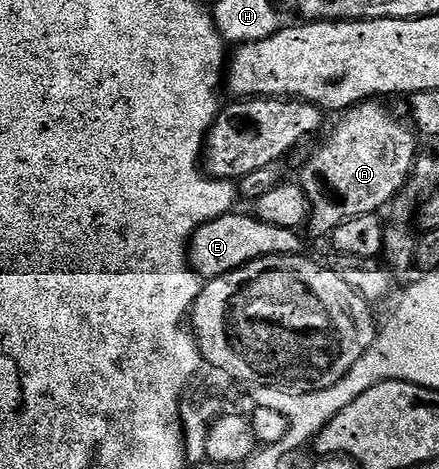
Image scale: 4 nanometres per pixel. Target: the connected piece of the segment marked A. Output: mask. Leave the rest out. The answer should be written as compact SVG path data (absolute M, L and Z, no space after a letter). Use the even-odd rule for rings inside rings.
M359 103L343 112L332 136L298 178L308 199L310 228L316 235L331 236L333 229L354 217L383 212L383 207L385 210L405 190L413 174L418 158L417 132L407 122L395 119L391 109L380 103Z

